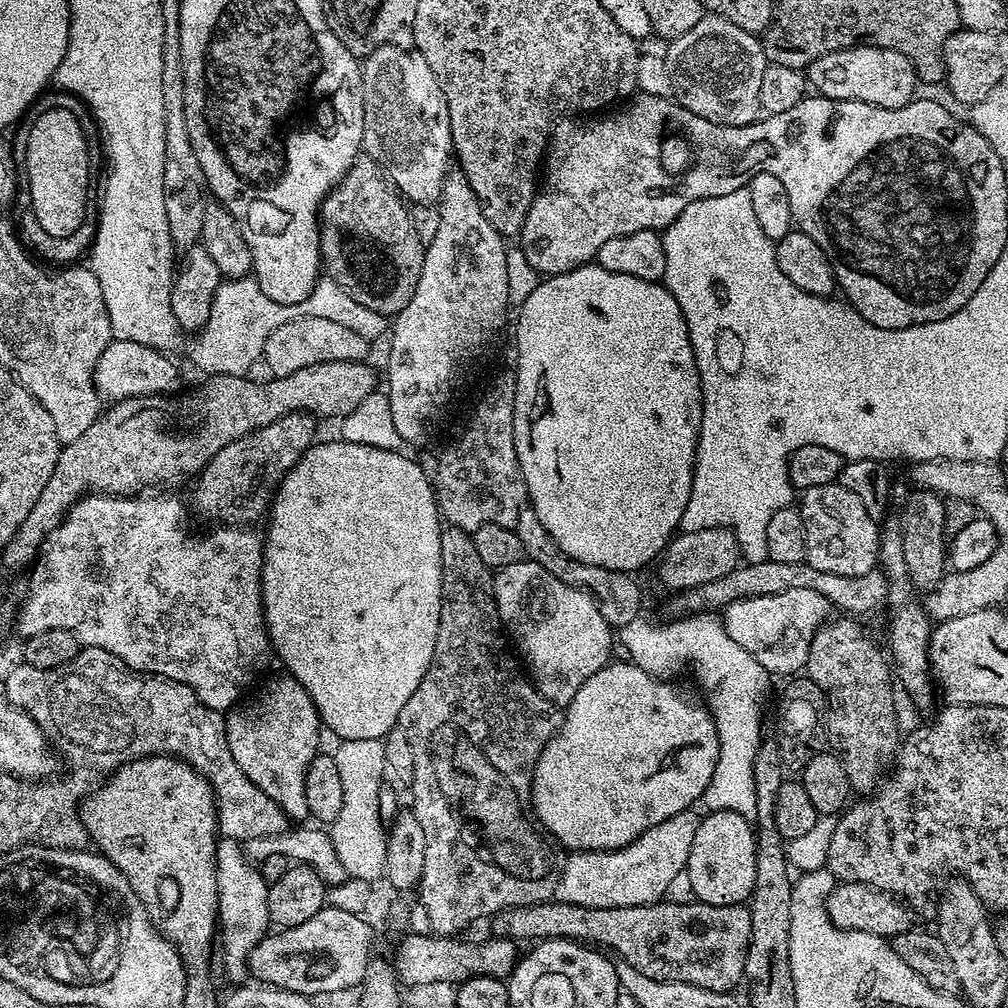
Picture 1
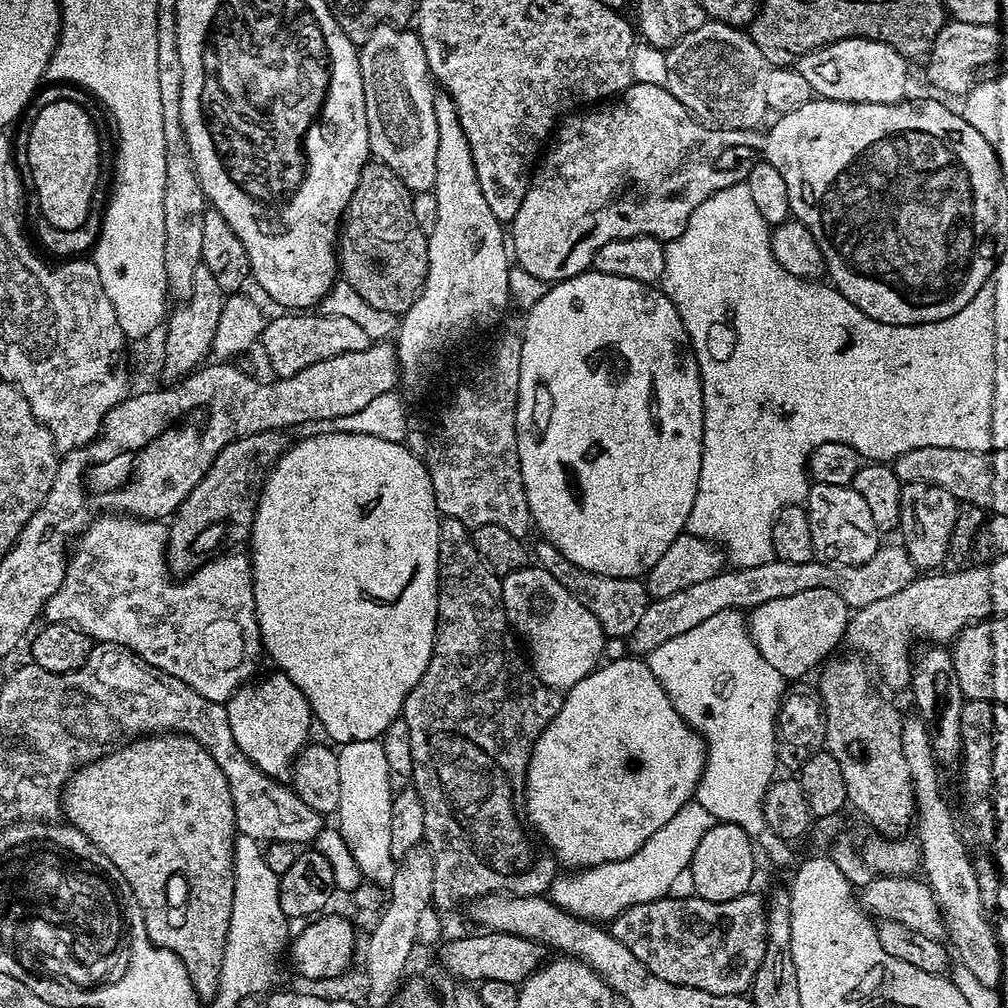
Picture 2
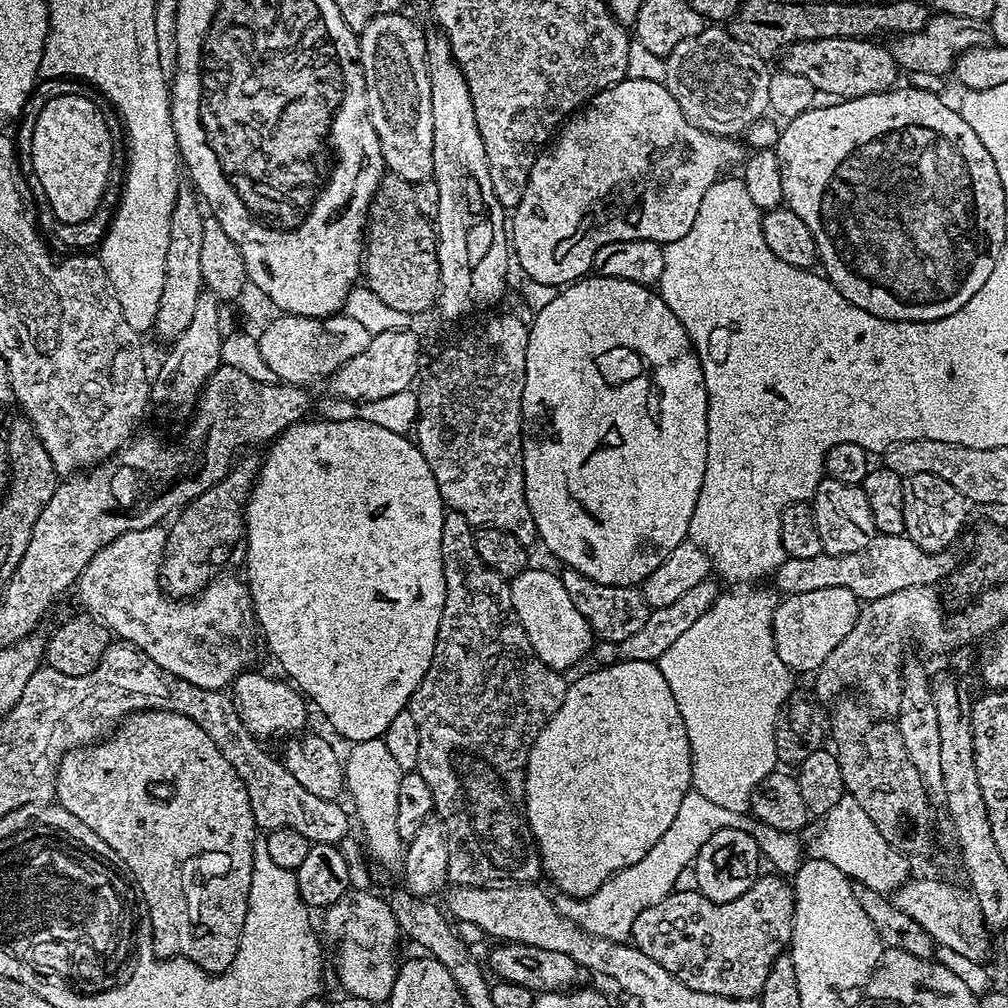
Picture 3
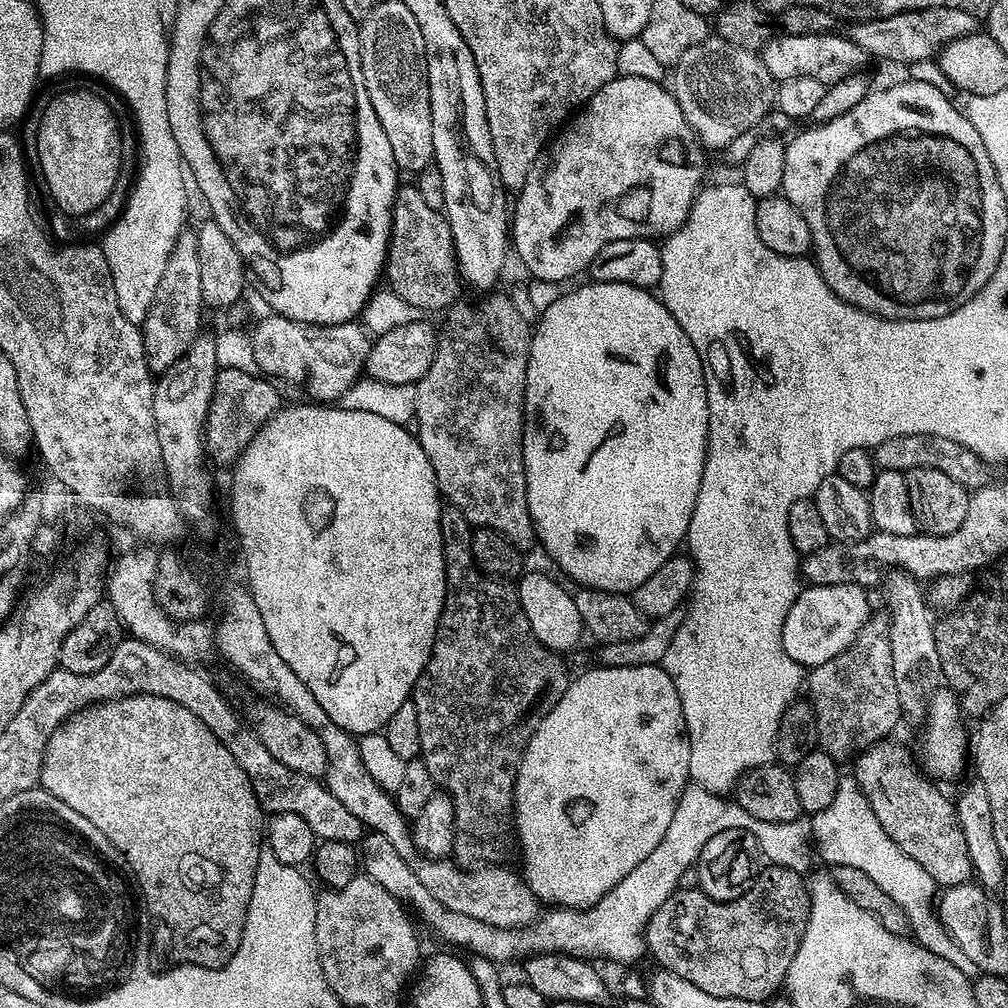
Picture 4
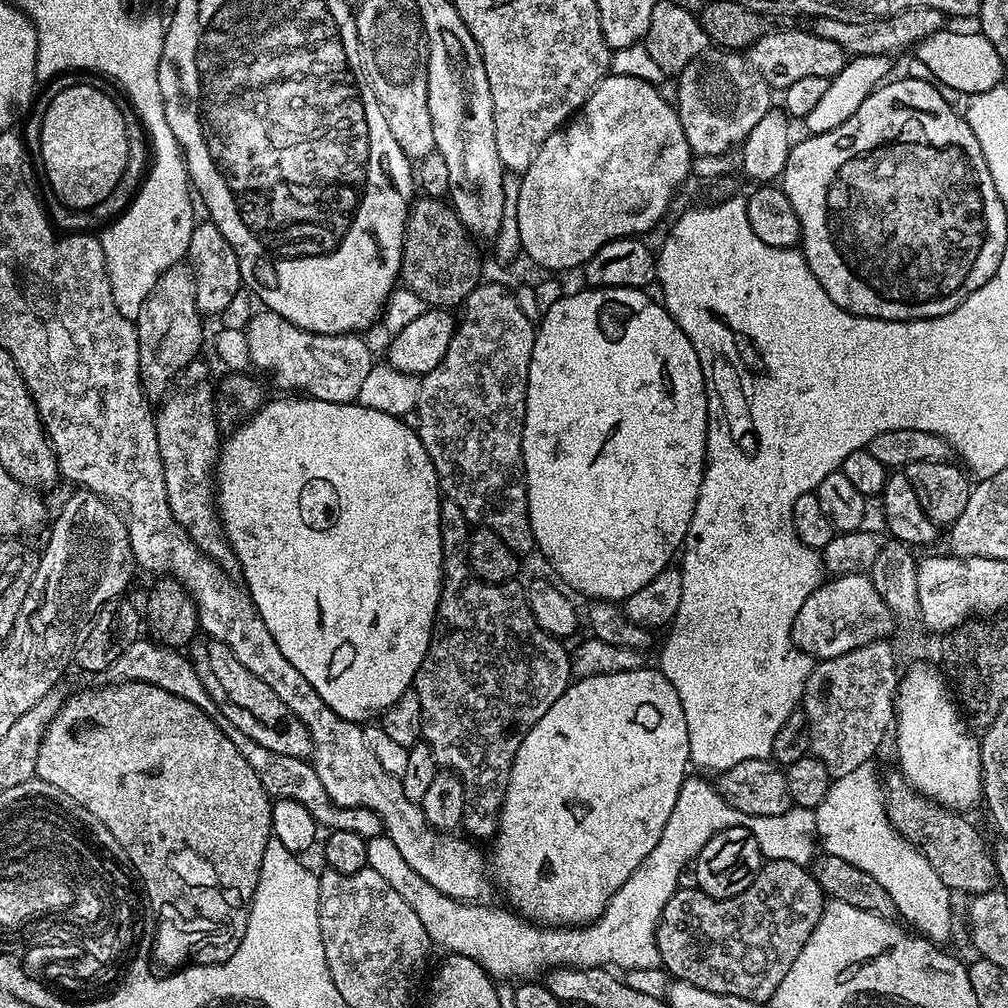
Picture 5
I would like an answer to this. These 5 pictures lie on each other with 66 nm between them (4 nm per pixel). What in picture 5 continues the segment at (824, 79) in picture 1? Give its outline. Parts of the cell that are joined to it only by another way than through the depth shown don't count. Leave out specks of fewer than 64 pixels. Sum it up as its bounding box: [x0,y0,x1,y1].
[746,28,846,90]

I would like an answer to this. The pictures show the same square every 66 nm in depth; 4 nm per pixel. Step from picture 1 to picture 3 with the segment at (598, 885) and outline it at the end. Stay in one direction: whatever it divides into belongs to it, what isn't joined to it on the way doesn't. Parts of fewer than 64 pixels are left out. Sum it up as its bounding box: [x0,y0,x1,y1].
[558,790,806,941]

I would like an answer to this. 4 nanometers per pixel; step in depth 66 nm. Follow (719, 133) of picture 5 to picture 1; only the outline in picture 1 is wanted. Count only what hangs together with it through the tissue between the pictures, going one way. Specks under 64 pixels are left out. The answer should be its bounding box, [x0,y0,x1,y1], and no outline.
[666,14,769,126]

